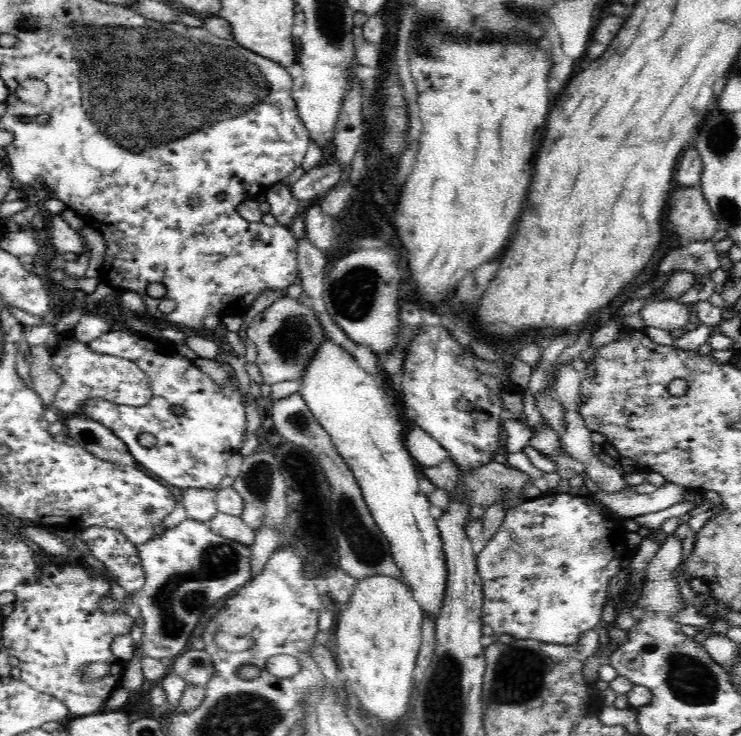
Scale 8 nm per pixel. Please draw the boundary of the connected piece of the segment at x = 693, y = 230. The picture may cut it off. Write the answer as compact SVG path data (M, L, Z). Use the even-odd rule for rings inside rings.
M699 186L680 188L671 193L668 210L668 230L677 234L681 242L707 241L718 231L718 221Z

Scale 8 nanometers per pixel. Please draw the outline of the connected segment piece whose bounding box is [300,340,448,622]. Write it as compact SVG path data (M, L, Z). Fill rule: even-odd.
M330 340L323 343L322 346L318 346L318 352L314 354L314 358L310 358L310 362L306 366L307 370L301 379L303 388L300 393L320 425L328 431L338 452L346 460L346 464L352 468L364 501L382 534L389 542L390 554L394 562L402 571L414 599L422 605L422 612L428 613L430 619L434 619L435 622L437 614L442 608L444 594L446 594L448 571L439 526L437 520L430 515L432 504L424 492L420 491L418 485L421 468L406 449L404 428L400 422L400 414L394 406L394 398L384 396L378 390L374 378L370 374L366 374L356 363L354 357L340 345Z

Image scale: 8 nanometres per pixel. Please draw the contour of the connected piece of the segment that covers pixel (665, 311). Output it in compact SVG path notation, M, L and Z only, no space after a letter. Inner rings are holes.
M676 298L648 300L640 314L647 328L662 328L668 331L682 328L693 320L689 308Z

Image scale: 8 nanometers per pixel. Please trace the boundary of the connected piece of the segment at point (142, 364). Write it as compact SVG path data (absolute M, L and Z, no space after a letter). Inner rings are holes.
M112 329L90 342L89 346L93 352L134 361L149 378L153 395L141 407L92 398L86 400L83 415L92 417L116 434L136 459L137 466L149 472L152 478L181 489L216 488L227 476L227 460L240 453L246 442L248 422L241 392L217 386L194 360L180 356L172 341L147 338L137 331ZM172 406L182 408L183 414L172 413ZM143 432L150 432L158 439L154 448L144 448L139 444L138 436Z

